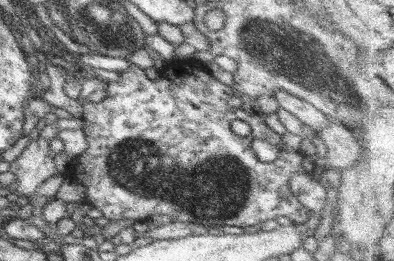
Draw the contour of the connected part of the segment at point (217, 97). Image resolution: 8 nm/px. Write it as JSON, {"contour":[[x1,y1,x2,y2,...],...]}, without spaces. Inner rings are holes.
{"contour":[[180,59,167,63,156,80,149,80,143,70,133,64,118,74,121,75,119,80,107,82,105,98,96,103,82,103,81,131,87,148,61,173,63,179,83,185,83,202,100,211,106,220,113,221,145,221,152,215,164,215,171,221,191,223,192,226,235,225,243,228,261,224,267,219,287,217,294,225,304,225,308,210,299,204,287,187,291,175,305,174,301,167,304,155,300,151,285,151,281,147,281,137,271,131,258,114,246,114,241,108,229,106,227,99,232,96,231,88,213,78,195,60],[235,119,249,124,249,135,238,137,231,132,230,123],[253,139,278,148,275,160,260,163,251,149]]}

